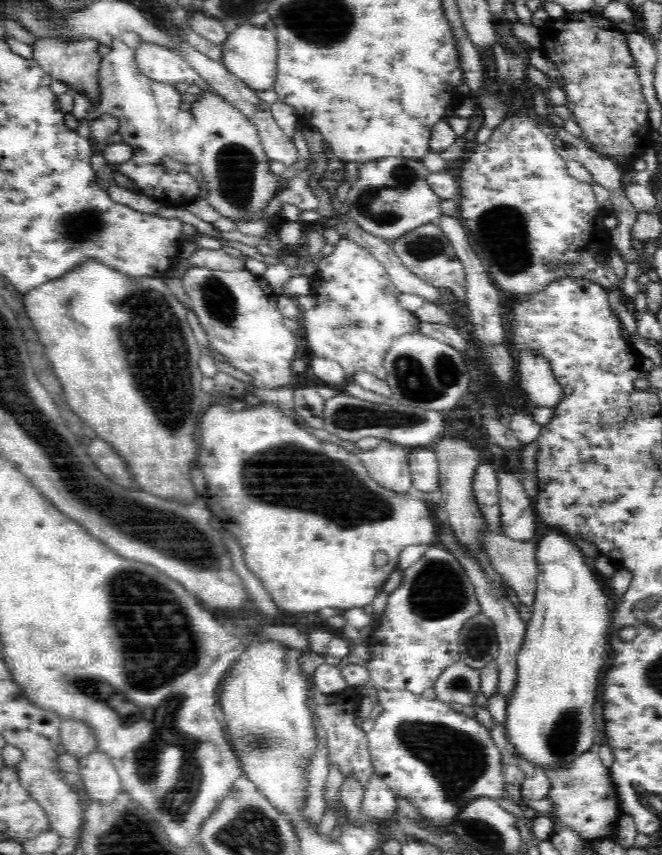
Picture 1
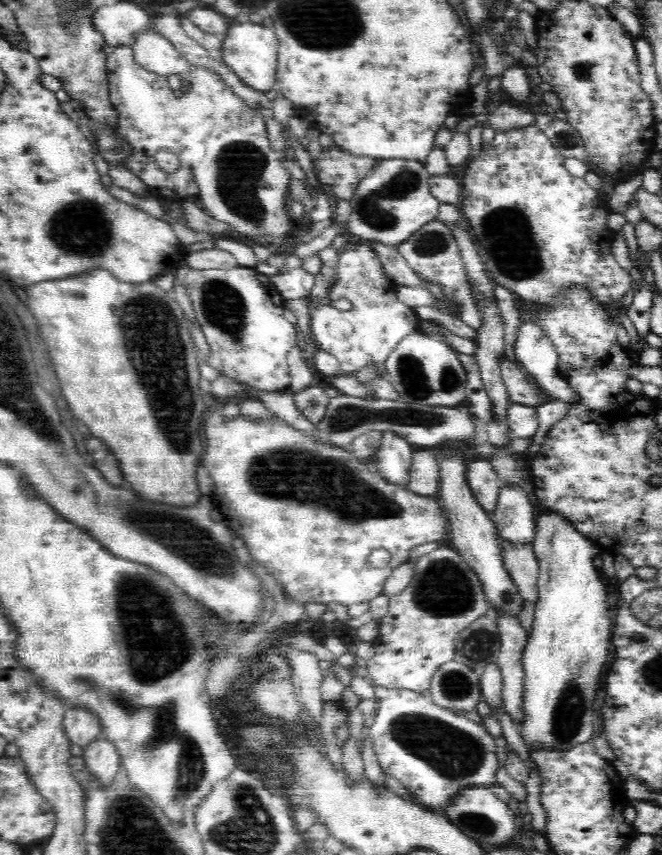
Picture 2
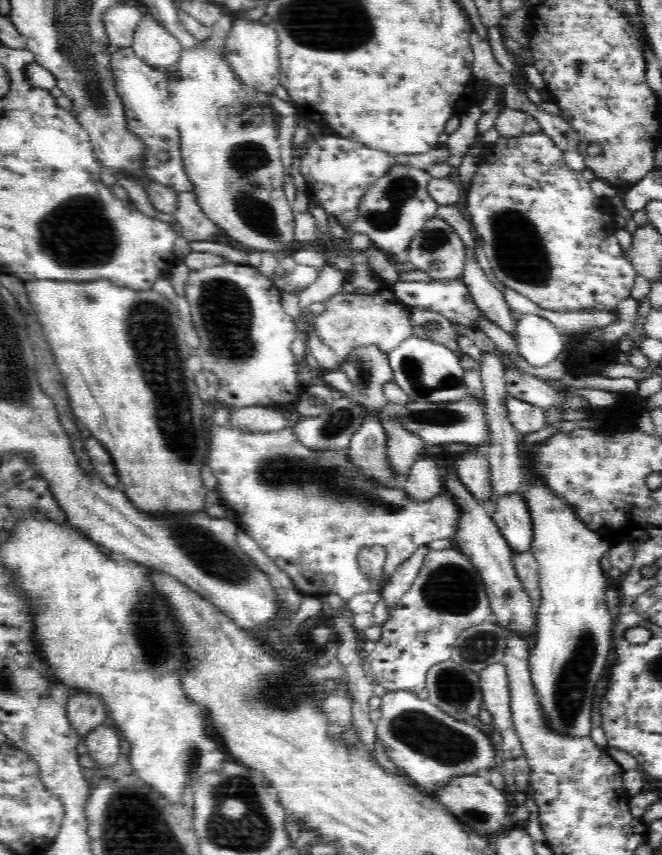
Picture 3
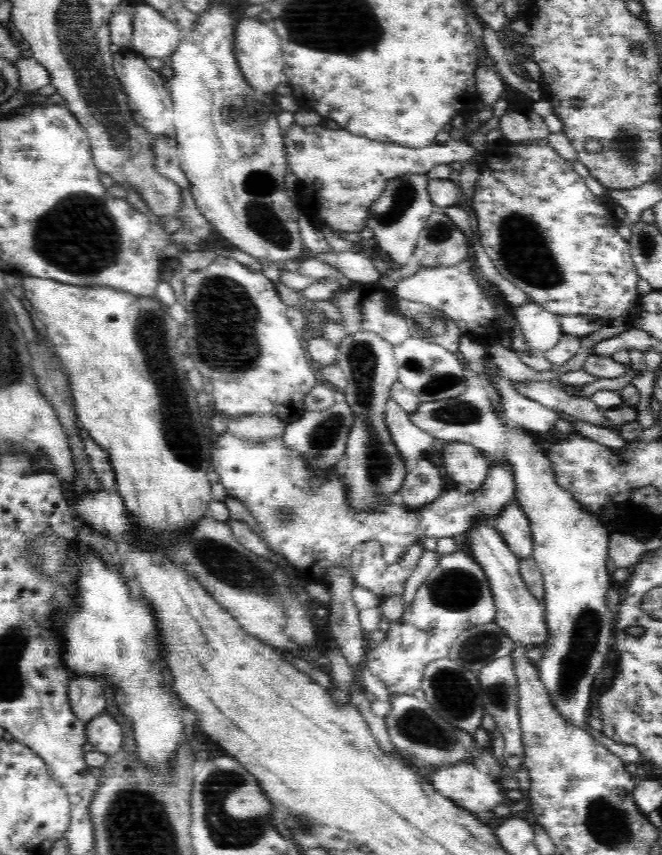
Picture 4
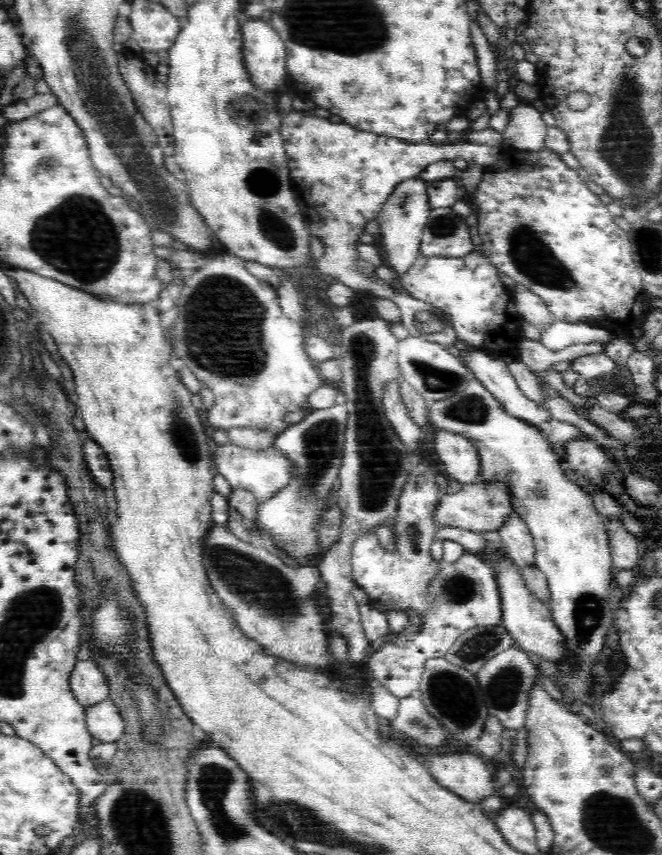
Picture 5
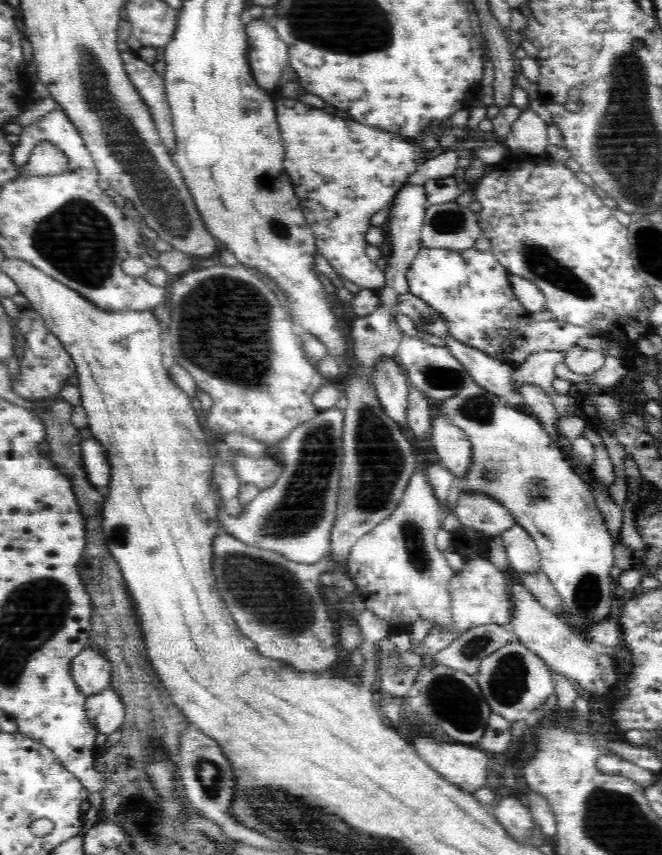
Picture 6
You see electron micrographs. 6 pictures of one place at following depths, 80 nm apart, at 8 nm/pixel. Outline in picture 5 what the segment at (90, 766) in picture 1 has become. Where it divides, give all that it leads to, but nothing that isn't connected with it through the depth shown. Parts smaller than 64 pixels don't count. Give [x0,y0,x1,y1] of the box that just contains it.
[85,696,125,744]

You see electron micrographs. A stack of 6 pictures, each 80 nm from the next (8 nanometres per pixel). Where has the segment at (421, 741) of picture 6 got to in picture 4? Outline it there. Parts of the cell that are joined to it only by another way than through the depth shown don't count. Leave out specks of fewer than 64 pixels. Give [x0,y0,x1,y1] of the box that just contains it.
[430,762,504,825]

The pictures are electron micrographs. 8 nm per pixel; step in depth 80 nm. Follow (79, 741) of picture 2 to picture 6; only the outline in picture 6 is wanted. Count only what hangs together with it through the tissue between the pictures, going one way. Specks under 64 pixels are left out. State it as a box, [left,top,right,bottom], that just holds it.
[71,646,111,698]

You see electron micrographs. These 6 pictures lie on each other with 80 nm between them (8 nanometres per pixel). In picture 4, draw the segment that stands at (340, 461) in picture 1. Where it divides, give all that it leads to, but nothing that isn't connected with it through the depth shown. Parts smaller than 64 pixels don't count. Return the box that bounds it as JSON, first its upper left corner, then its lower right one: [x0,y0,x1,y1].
[211,434,515,586]

